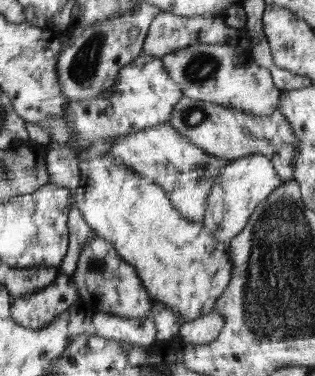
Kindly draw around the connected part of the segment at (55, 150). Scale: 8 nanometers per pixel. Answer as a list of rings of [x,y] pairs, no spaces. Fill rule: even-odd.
[[[52,144],[47,153],[47,170],[50,184],[74,191],[75,197],[75,190],[80,185],[79,158],[70,148]]]

